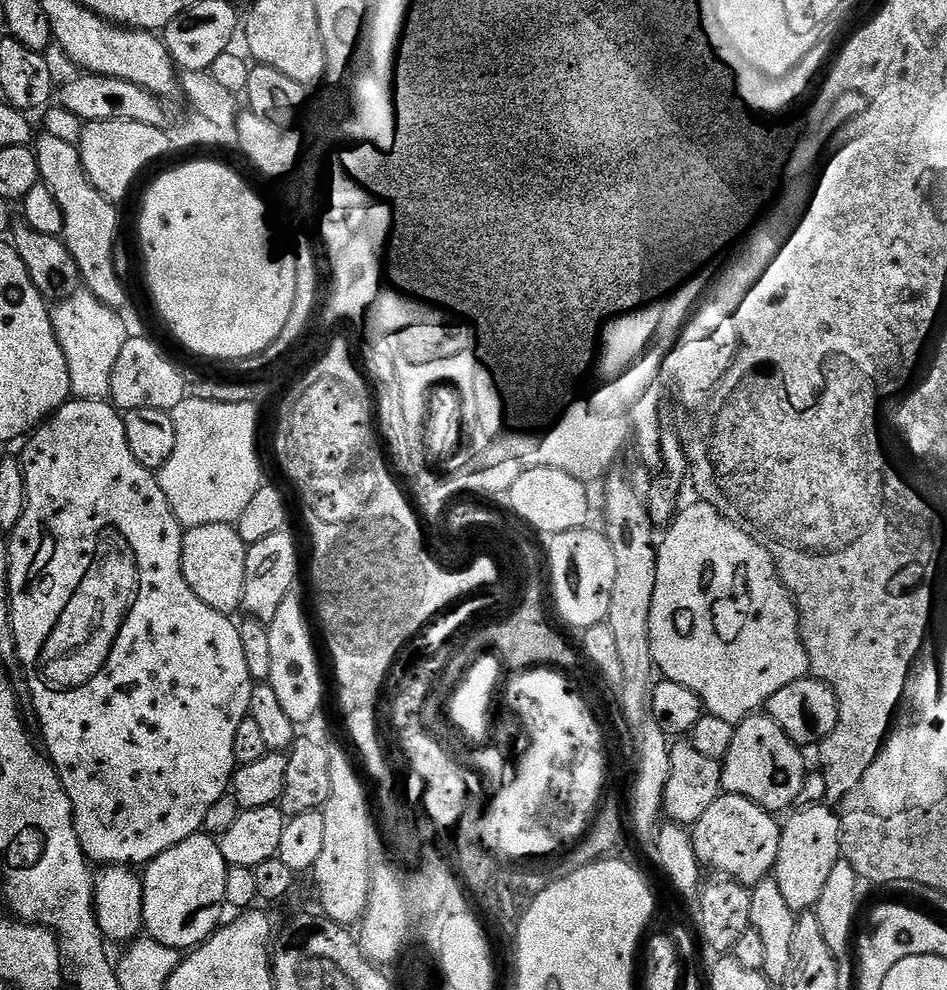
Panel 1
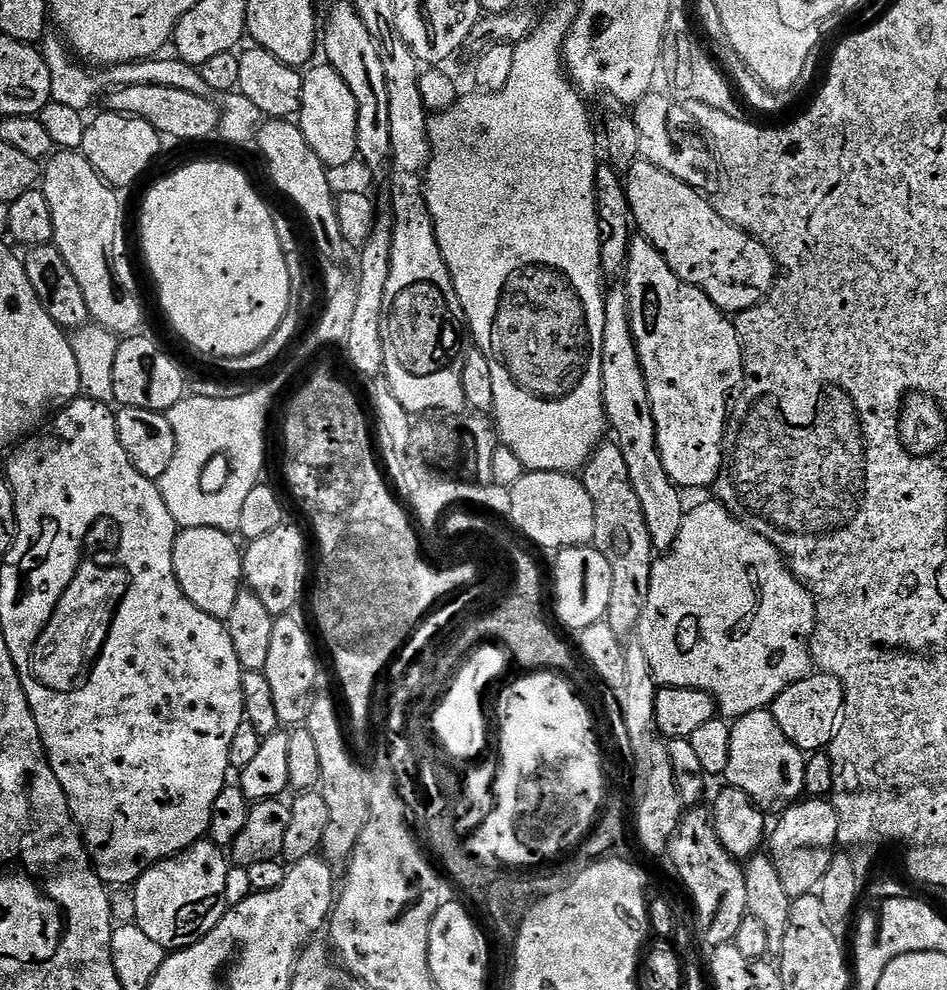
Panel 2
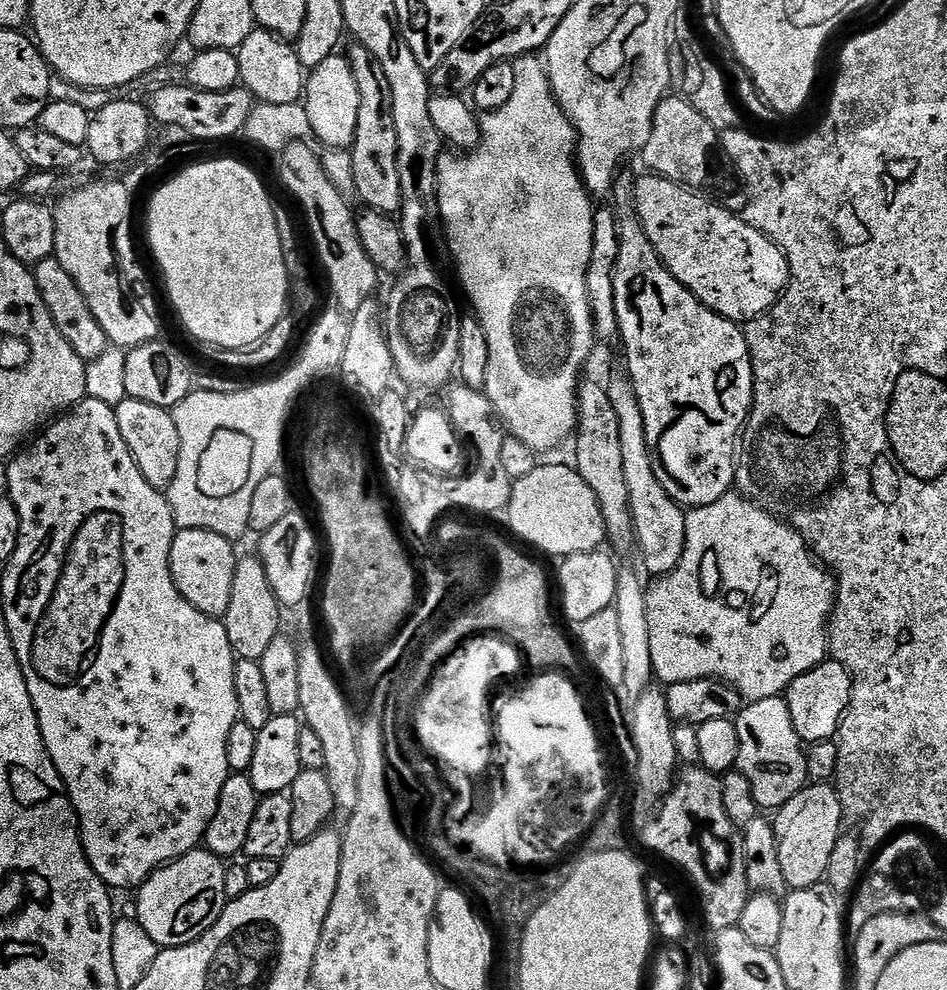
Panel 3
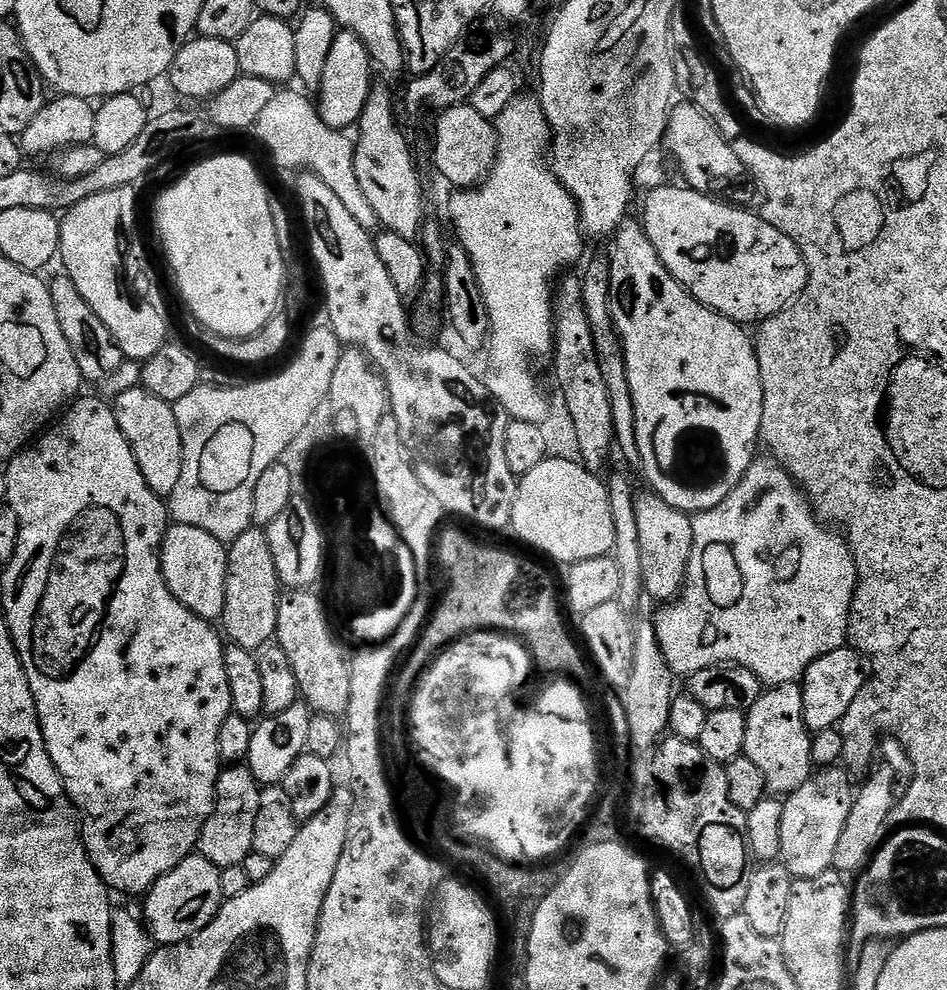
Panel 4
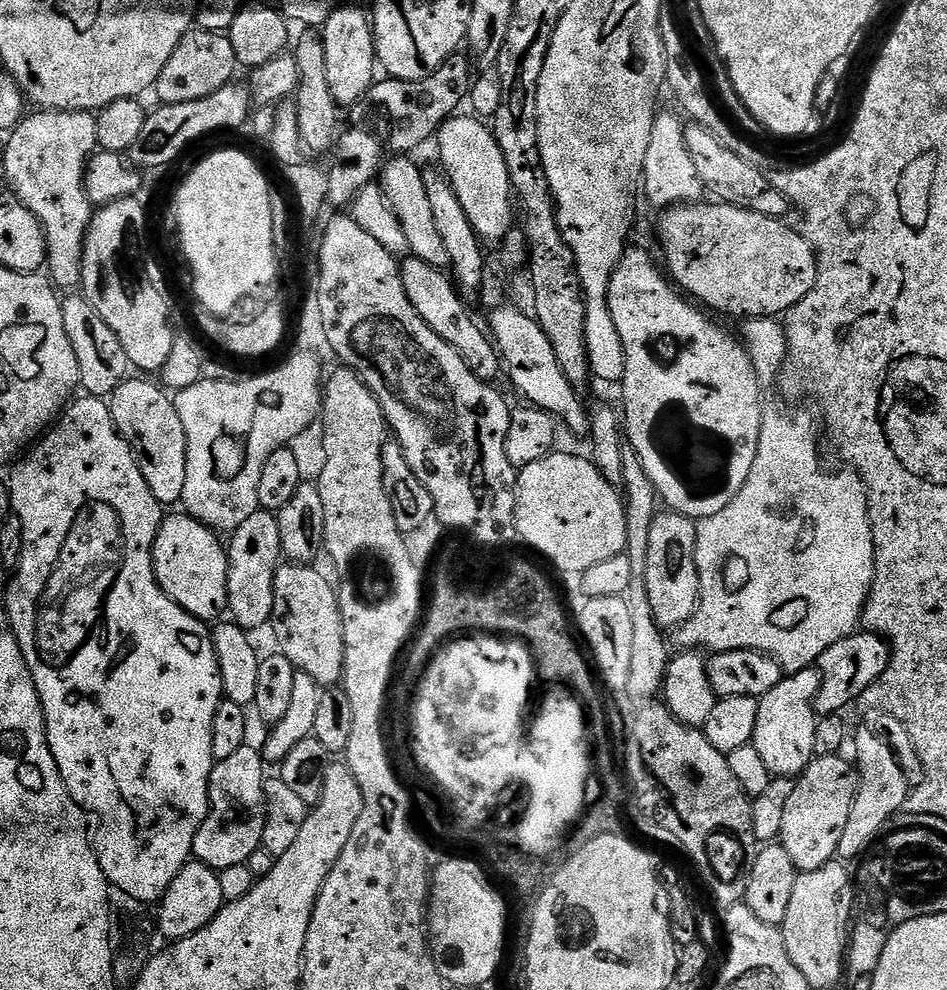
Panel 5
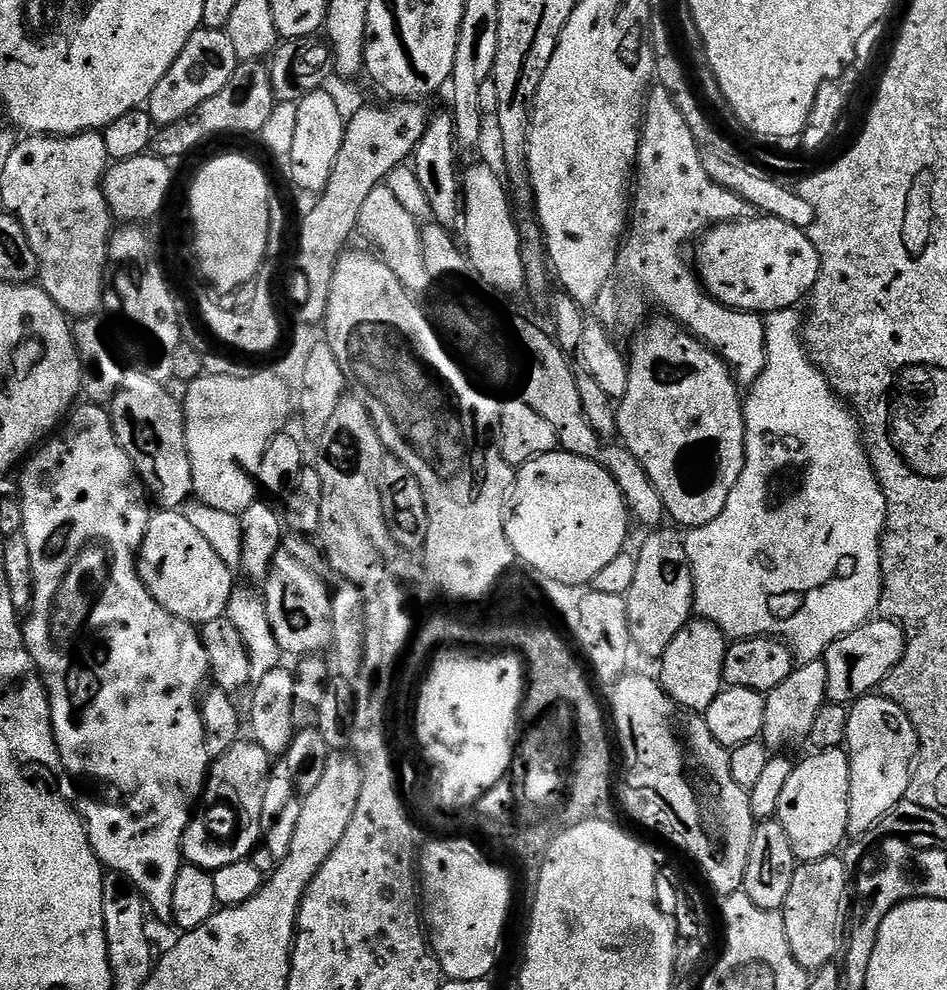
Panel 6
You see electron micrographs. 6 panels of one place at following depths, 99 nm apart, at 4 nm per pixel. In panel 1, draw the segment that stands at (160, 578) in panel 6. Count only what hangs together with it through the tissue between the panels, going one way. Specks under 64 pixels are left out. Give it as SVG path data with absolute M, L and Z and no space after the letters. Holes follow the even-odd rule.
M211 524L187 529L182 542L182 574L206 606L225 614L241 607L242 582L246 578L248 548L230 524Z

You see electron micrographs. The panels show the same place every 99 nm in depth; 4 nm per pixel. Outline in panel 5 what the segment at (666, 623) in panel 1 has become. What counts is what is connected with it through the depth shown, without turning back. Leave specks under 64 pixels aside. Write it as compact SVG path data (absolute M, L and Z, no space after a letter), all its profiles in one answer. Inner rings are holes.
M769 407L764 414L764 421L760 427L758 434L758 454L754 454L754 466L750 466L750 478L746 478L746 482L742 486L742 490L738 490L738 494L730 502L730 506L726 506L726 510L718 510L718 514L710 514L705 520L696 521L696 565L698 566L698 582L700 583L700 602L696 605L696 613L690 619L675 629L674 636L680 643L679 647L684 650L705 650L715 654L717 652L729 652L730 650L742 650L749 648L755 652L761 652L767 656L773 656L784 669L785 673L801 672L807 668L813 667L819 661L822 654L826 654L826 650L830 650L830 646L834 646L834 642L842 642L842 638L853 635L861 627L862 617L864 614L864 603L868 601L868 595L872 589L872 579L876 573L876 551L874 550L874 538L872 537L872 523L868 517L868 494L864 490L864 482L851 470L843 470L844 472L831 472L830 469L824 468L824 464L820 461L820 452L816 449L816 424L818 428L818 420L811 416L804 408L772 408Z

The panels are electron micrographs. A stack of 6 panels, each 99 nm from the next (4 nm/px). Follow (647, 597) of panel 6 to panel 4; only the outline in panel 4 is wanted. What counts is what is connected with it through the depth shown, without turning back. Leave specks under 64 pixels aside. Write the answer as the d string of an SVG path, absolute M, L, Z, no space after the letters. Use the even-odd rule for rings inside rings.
M645 492L635 497L634 506L640 540L640 563L644 580L644 591L660 602L672 602L679 597L684 579L688 573L688 563L694 546L692 516L679 512L662 497L652 492Z

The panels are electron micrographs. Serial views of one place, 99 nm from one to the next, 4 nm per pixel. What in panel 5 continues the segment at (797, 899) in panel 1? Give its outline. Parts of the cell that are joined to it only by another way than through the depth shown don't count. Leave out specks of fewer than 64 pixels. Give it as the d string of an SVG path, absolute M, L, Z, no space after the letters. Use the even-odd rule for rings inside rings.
M843 755L816 756L806 771L793 783L790 799L786 802L786 810L782 810L782 830L778 842L790 854L790 862L794 862L797 873L818 870L826 866L836 856L838 842L842 839L842 830L846 830L846 822L850 819L850 806L856 797L858 772L851 763L844 761Z

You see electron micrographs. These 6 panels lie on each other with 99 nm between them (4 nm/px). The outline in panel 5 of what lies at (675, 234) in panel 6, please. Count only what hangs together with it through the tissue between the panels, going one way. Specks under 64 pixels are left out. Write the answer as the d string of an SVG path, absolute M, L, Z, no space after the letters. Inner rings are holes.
M664 111L657 115L654 130L650 134L650 146L646 150L642 196L643 199L645 196L656 210L670 208L674 204L699 201L706 192L703 182L698 178L694 158L690 158L690 150L686 150L685 121L679 115L677 116L672 112Z

